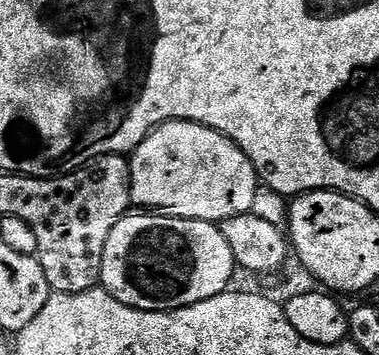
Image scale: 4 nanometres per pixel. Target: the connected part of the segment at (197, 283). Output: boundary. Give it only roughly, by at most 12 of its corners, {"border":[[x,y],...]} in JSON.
{"border":[[126,213],[99,260],[123,305],[174,311],[230,286],[220,226]]}

